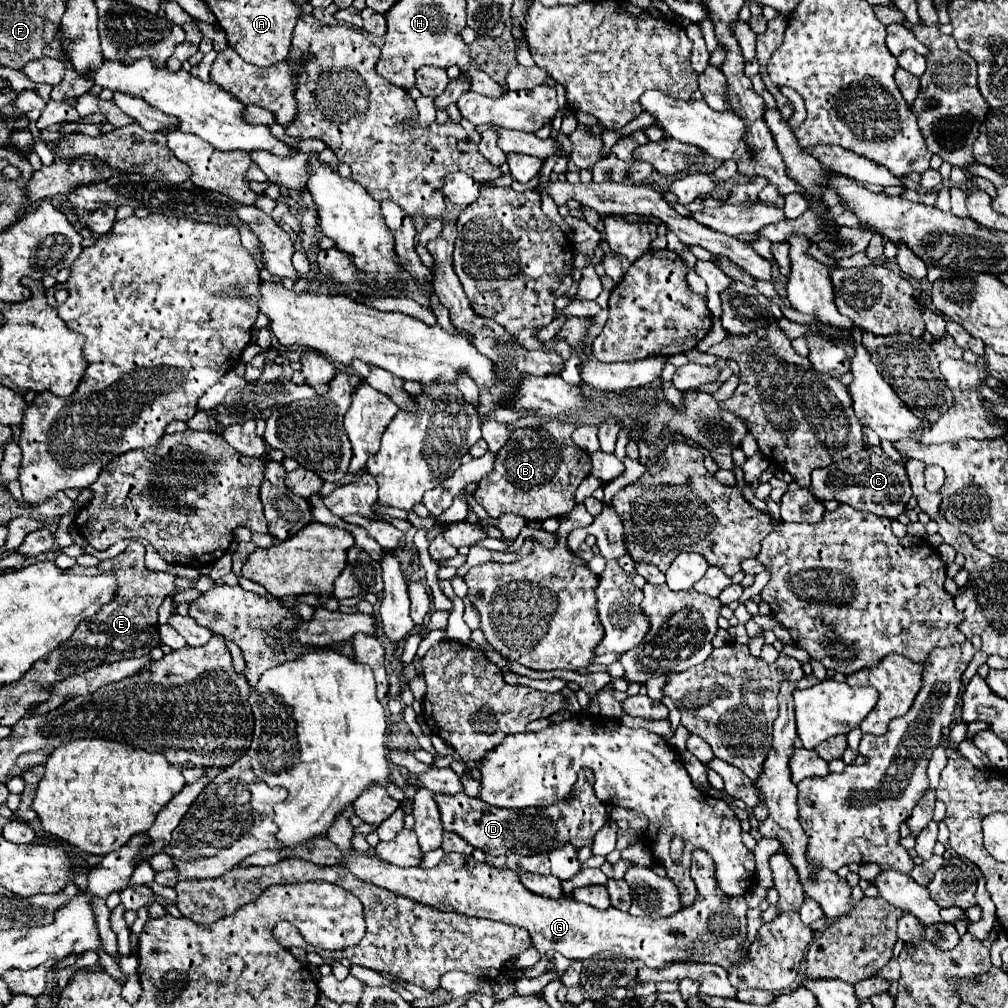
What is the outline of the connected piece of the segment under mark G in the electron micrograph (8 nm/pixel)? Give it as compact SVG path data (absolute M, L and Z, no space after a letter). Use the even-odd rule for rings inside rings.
M343 850L343 860L339 862L339 866L343 866L345 870L349 870L351 874L355 874L359 880L367 880L375 886L381 886L385 890L391 890L399 896L411 898L419 904L431 906L435 910L443 910L443 912L459 912L465 916L481 916L481 918L489 918L489 920L501 920L507 924L517 924L521 928L527 928L531 934L531 942L533 946L539 948L541 954L547 954L549 950L561 952L567 958L591 958L599 952L613 952L619 954L623 958L631 958L631 960L639 960L649 968L659 968L667 962L675 962L675 960L697 960L697 962L711 962L711 964L719 964L725 970L729 970L735 964L743 964L749 948L743 948L741 944L747 940L747 904L745 898L729 898L725 896L715 882L715 868L713 868L713 860L707 856L707 852L703 850L695 850L693 852L693 864L691 864L691 878L695 880L697 888L699 888L699 898L695 900L693 906L679 910L677 914L671 914L667 918L643 918L643 916L631 916L629 912L621 912L617 908L607 908L607 910L599 910L587 904L581 904L573 898L541 898L539 894L531 894L531 890L527 890L517 874L513 870L507 868L495 868L487 862L477 862L473 856L467 854L457 854L457 852L449 852L443 856L443 860L435 866L435 868L399 868L399 866L391 866L389 862L379 860L379 856L373 850Z

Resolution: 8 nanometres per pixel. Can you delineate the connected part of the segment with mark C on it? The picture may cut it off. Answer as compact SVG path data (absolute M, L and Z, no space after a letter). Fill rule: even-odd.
M861 450L853 454L851 458L845 458L831 466L813 470L809 490L819 500L837 500L841 504L853 506L855 510L871 512L871 514L885 516L891 520L897 518L905 510L911 498L911 486L909 486L909 478L907 478L903 464L893 462L885 454L877 456L871 450Z

